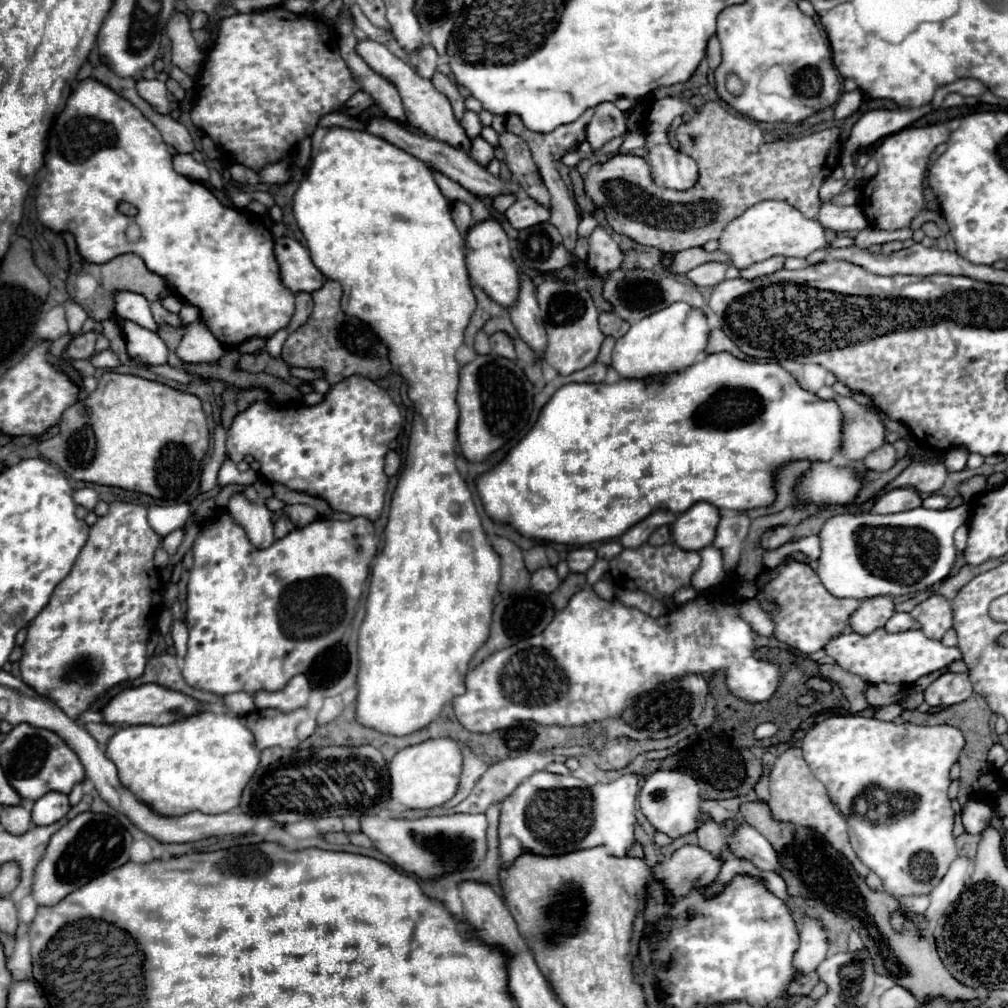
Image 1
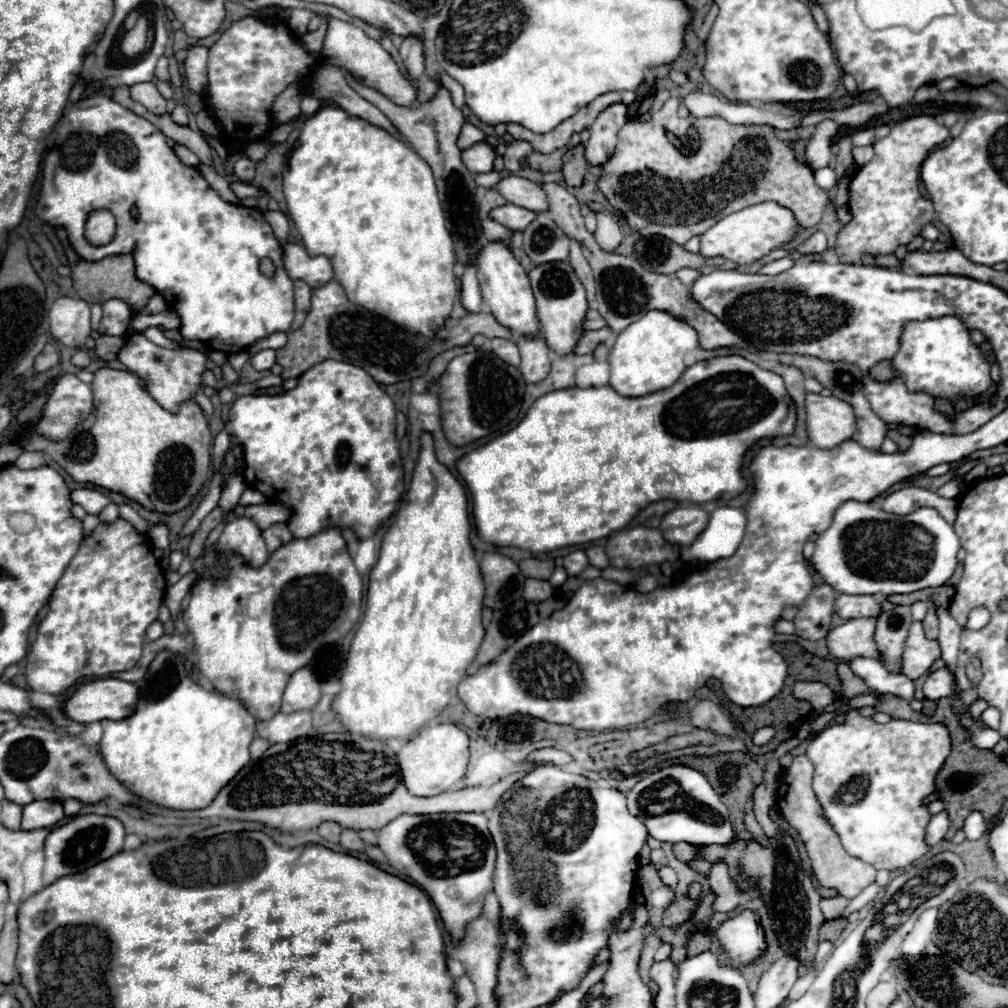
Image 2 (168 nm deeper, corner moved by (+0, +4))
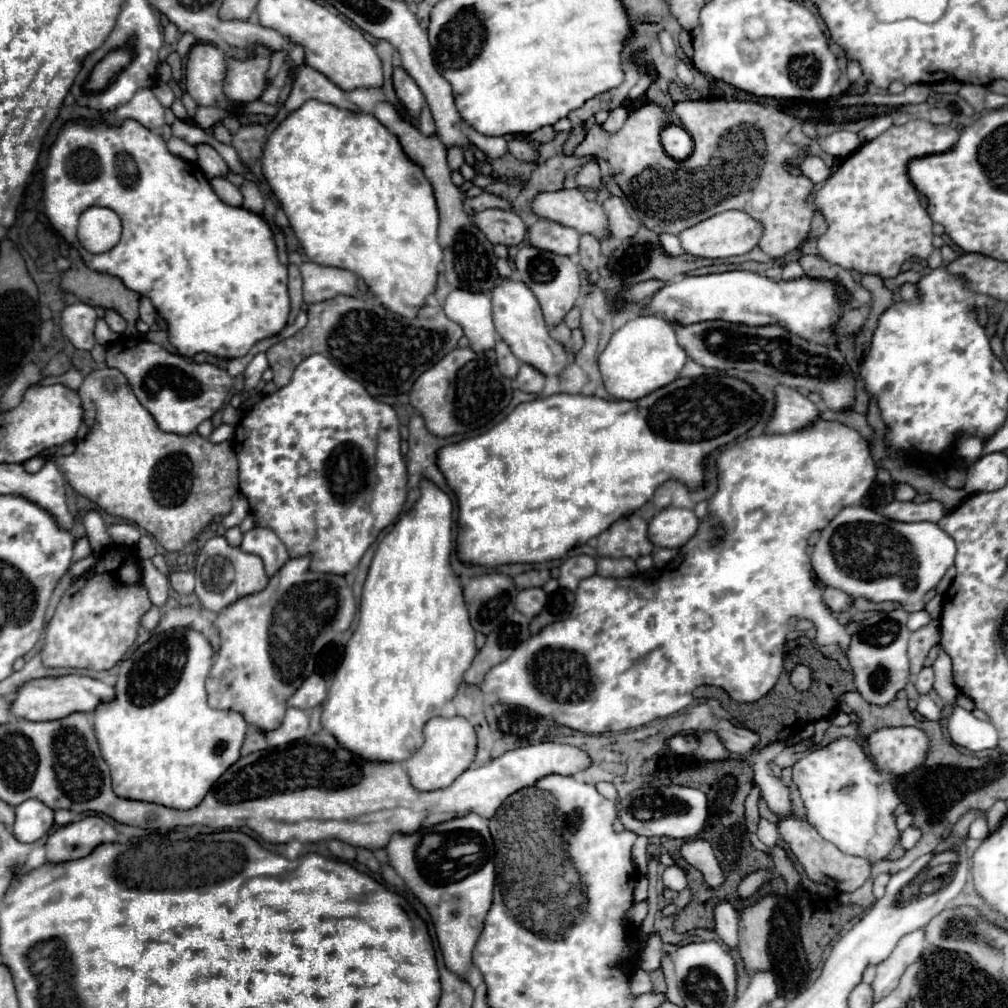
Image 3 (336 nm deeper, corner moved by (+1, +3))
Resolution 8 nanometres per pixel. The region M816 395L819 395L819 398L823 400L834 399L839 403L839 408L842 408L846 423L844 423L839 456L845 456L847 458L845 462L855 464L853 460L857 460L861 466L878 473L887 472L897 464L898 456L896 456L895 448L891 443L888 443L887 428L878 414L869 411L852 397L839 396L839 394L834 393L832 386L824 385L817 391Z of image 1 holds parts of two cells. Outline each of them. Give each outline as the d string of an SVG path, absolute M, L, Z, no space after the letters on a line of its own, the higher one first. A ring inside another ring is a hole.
M824 385L816 395L823 400L836 400L846 423L844 423L839 456L845 456L845 462L855 464L866 459L872 452L888 444L888 431L878 414L869 411L852 397L839 396L832 386Z
M891 443L886 444L879 451L872 452L870 456L860 462L861 466L871 469L875 472L887 472L891 470L898 462L895 448Z

